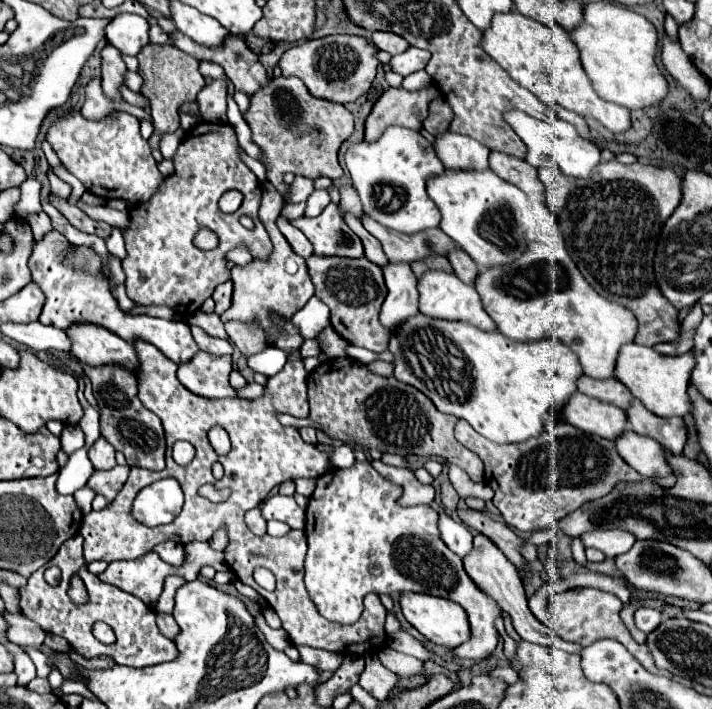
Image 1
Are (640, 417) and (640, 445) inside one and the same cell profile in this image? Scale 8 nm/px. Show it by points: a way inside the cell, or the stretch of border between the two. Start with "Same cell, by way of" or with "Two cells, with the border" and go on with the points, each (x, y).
Two cells, with the border (628, 429), (657, 440), (657, 442), (664, 446), (666, 451)

